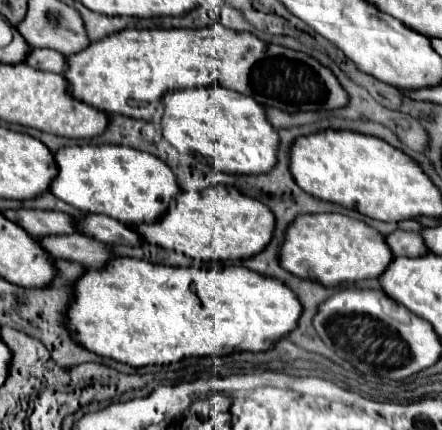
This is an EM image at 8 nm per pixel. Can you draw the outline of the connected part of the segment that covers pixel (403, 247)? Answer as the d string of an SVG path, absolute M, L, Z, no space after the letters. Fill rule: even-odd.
M396 230L390 236L386 236L386 244L390 246L394 256L422 256L422 254L426 254L426 246L418 232Z

